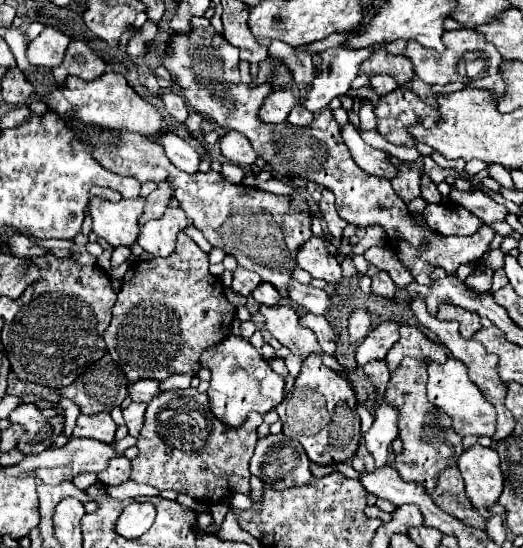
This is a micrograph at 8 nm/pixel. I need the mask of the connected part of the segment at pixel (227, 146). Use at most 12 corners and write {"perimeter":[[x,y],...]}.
{"perimeter":[[239,132],[219,138],[221,152],[237,166],[249,166],[257,154]]}

